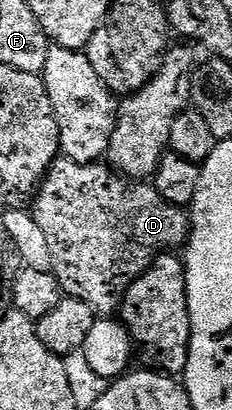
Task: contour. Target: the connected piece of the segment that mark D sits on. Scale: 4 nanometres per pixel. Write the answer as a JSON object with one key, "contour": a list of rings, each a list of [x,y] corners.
{"contour":[[[61,156],[54,159],[54,163],[52,163],[46,177],[42,180],[40,189],[33,195],[32,203],[33,202],[32,213],[34,220],[36,224],[40,226],[40,232],[44,232],[44,237],[48,240],[50,270],[56,276],[63,295],[83,302],[88,308],[94,310],[95,315],[98,316],[113,315],[110,313],[112,313],[113,310],[115,313],[115,311],[121,307],[122,298],[128,292],[130,285],[156,261],[158,255],[173,251],[175,249],[173,246],[178,246],[178,248],[185,247],[192,229],[192,222],[188,217],[187,211],[183,209],[183,207],[168,204],[168,202],[160,196],[160,192],[154,190],[153,185],[147,184],[142,180],[131,180],[117,172],[112,172],[111,167],[106,164],[90,162],[85,166],[84,164],[76,164],[70,158],[63,158]]]}

